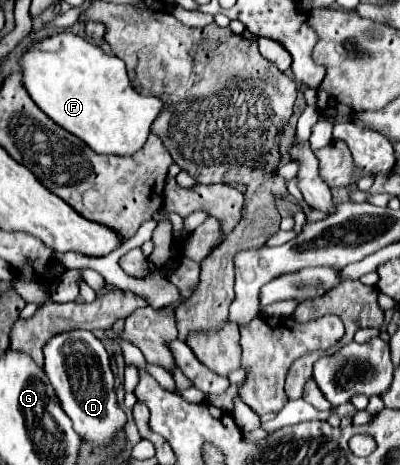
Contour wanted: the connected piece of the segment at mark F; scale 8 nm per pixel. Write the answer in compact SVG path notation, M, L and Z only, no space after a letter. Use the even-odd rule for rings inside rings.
M56 32L48 38L40 38L20 56L18 62L22 68L22 86L38 108L98 154L134 154L146 142L150 126L162 110L160 98L142 96L132 88L126 64L120 58L106 54L100 46L94 46L86 38L72 32Z

